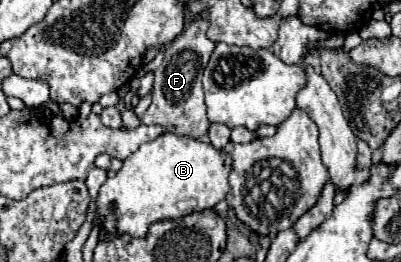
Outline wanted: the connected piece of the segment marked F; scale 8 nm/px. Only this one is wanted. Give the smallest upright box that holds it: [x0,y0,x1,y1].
[142,16,214,138]

